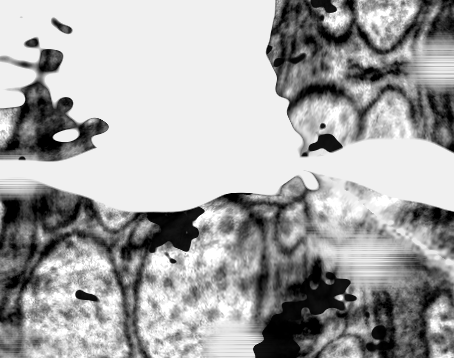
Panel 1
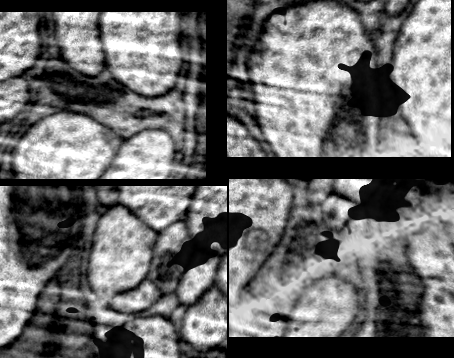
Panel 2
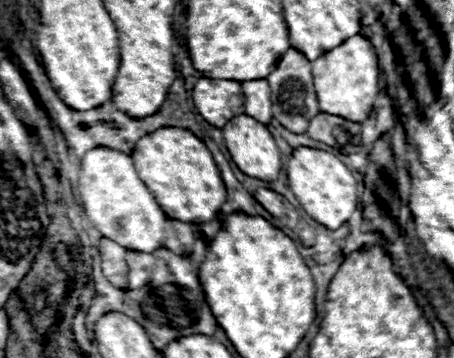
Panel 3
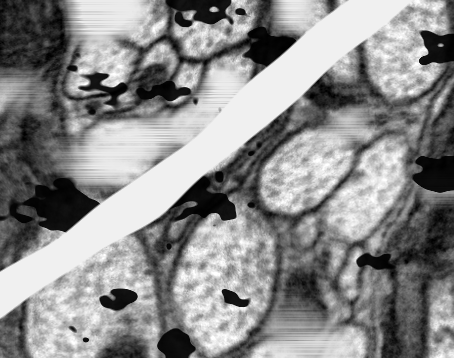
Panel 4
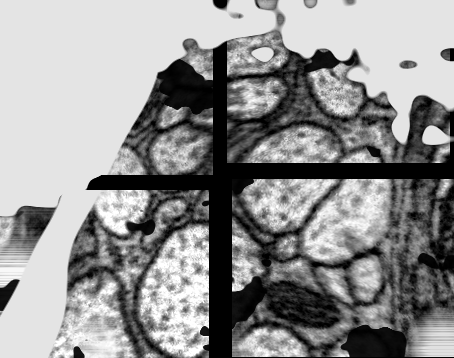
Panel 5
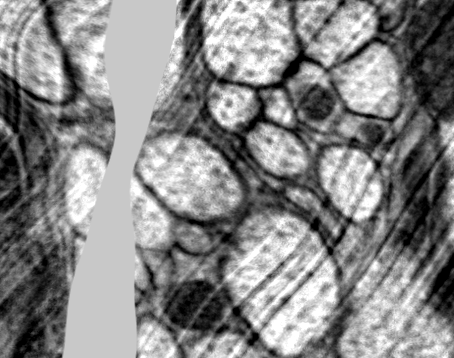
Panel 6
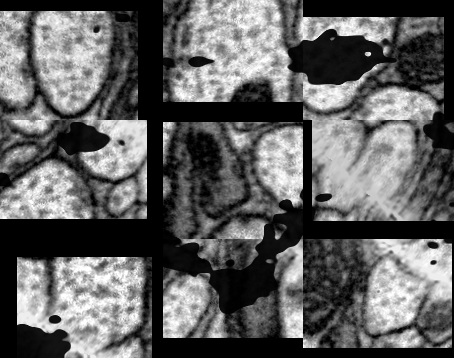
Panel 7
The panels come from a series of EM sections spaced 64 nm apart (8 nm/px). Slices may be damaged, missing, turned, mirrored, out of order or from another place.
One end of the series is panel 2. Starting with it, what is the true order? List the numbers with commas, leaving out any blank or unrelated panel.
2, 4, 1, 7, 6, 3, 5

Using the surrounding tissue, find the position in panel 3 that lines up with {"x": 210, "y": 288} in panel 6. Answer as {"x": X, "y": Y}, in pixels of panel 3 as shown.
{"x": 187, "y": 288}

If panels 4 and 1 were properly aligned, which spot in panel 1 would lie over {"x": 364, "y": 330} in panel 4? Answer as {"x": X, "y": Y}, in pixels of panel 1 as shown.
{"x": 361, "y": 337}

